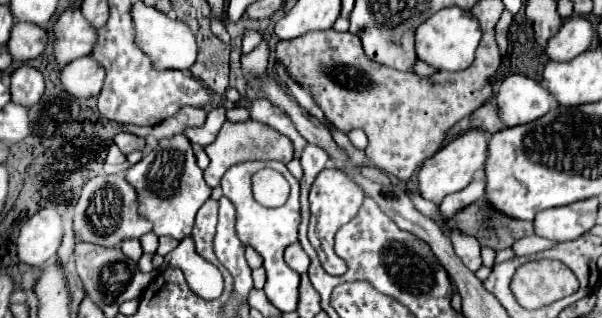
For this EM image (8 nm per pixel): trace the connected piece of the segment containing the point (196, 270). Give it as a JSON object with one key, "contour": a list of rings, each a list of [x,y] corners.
{"contour":[[[186,237],[184,241],[180,241],[180,245],[164,257],[160,271],[166,267],[180,269],[188,279],[190,289],[202,299],[218,299],[222,295],[224,283],[222,283],[220,271],[196,253],[192,237]]]}

